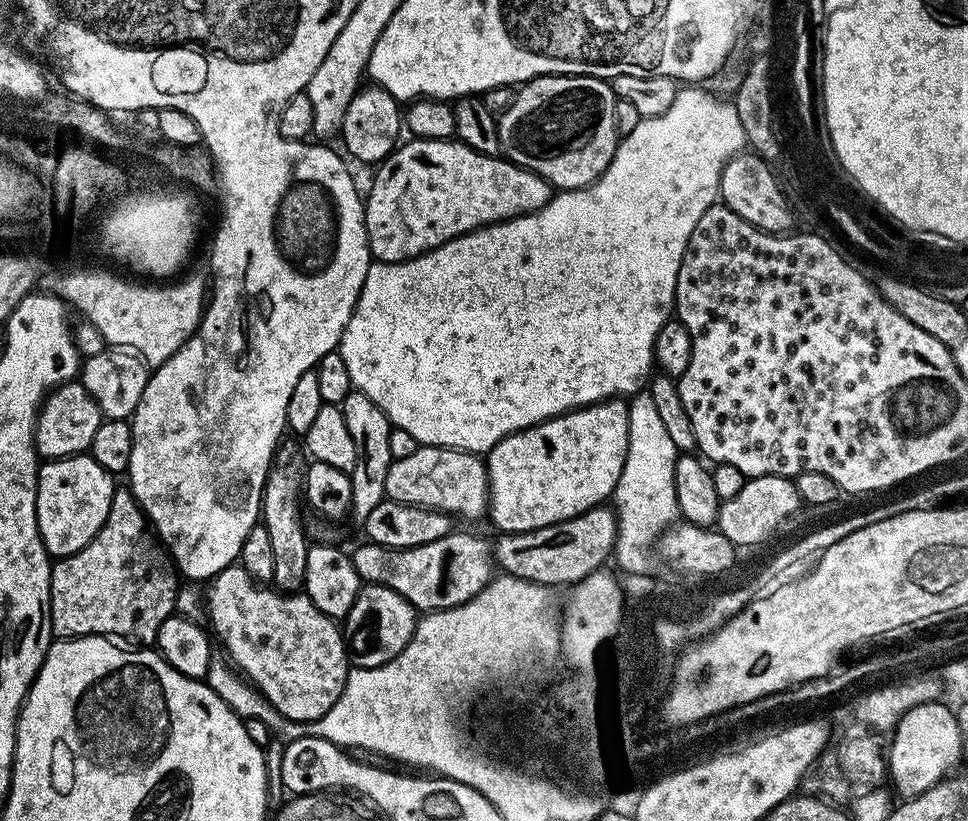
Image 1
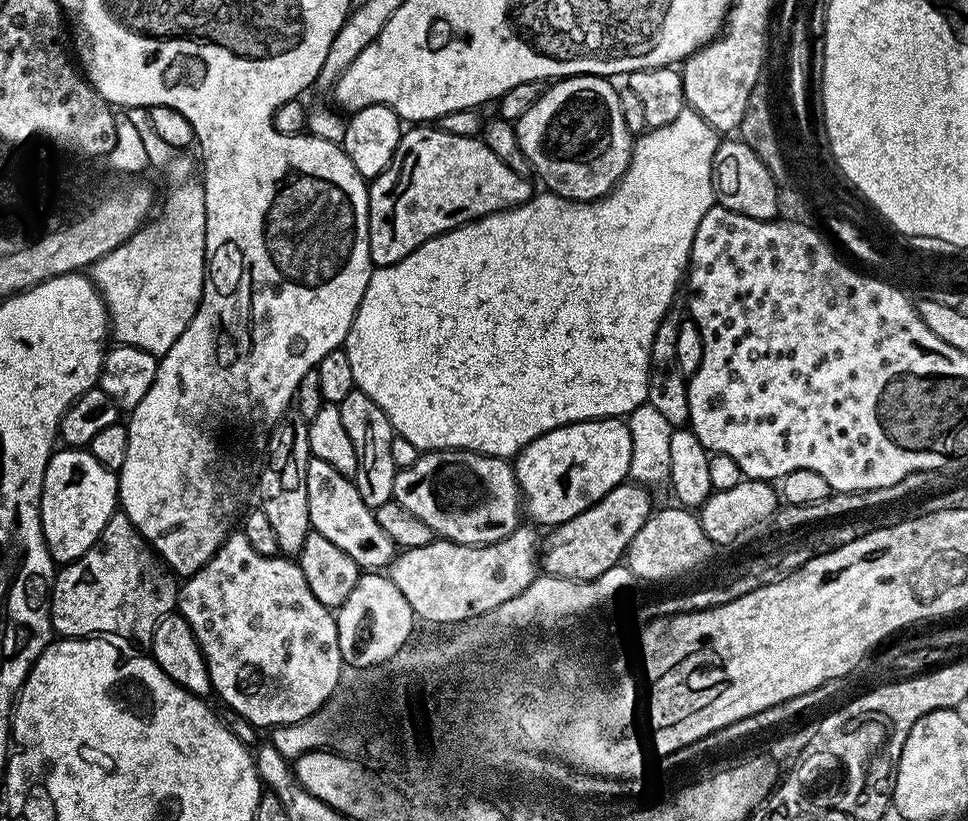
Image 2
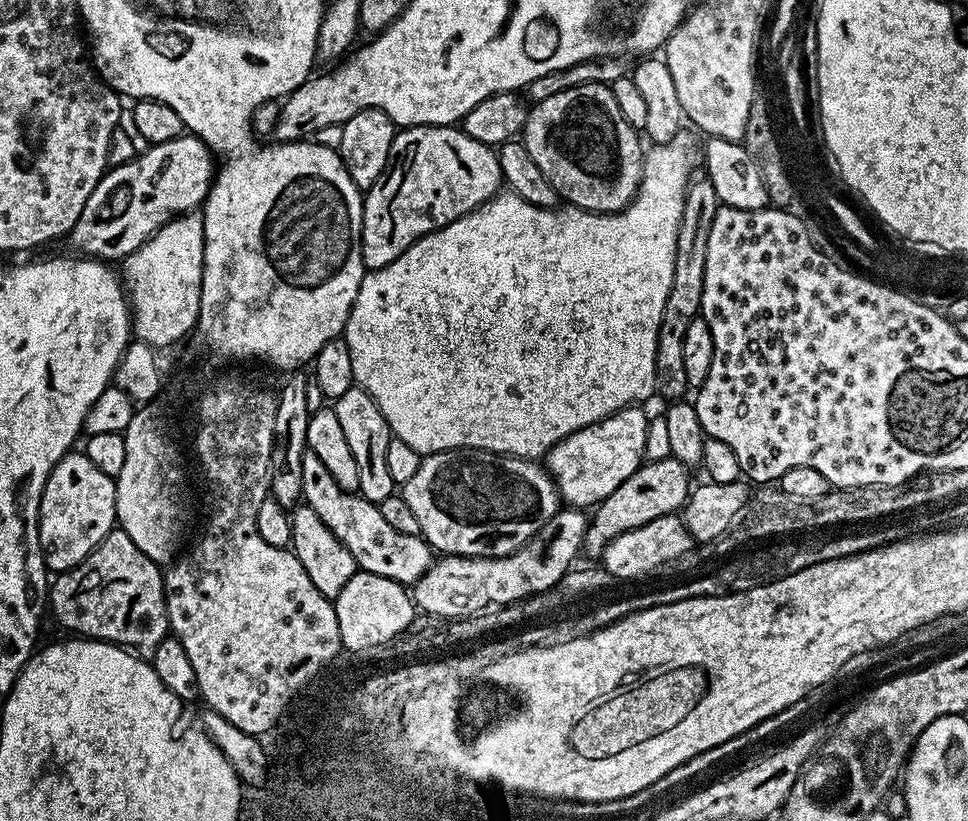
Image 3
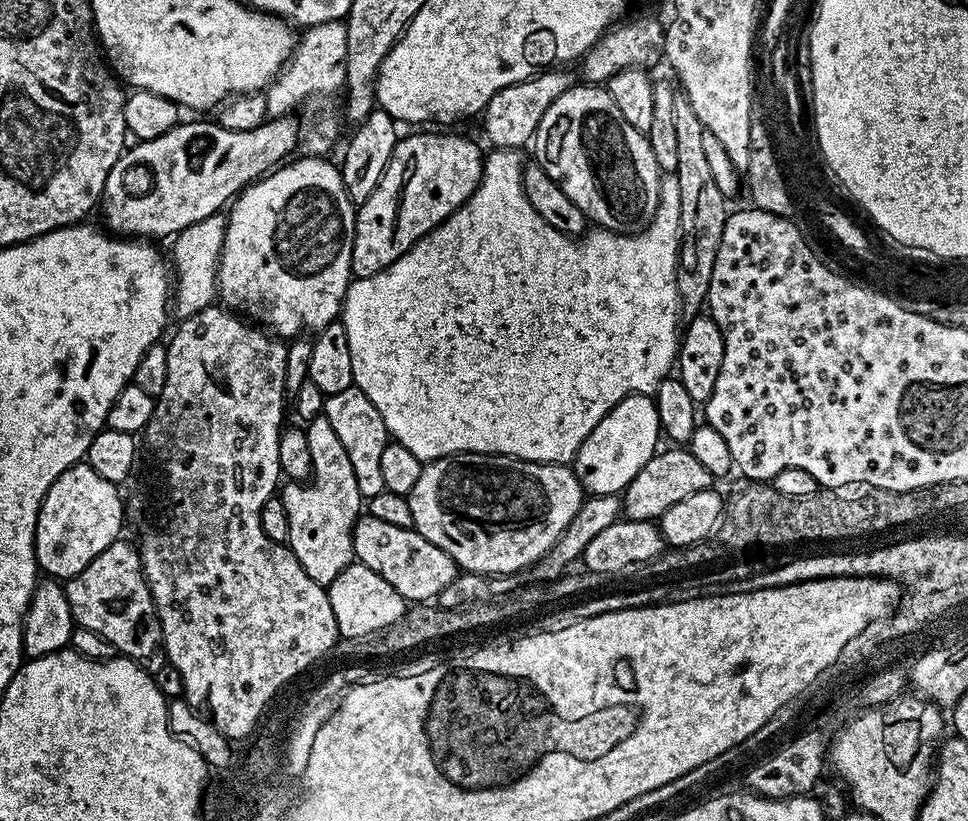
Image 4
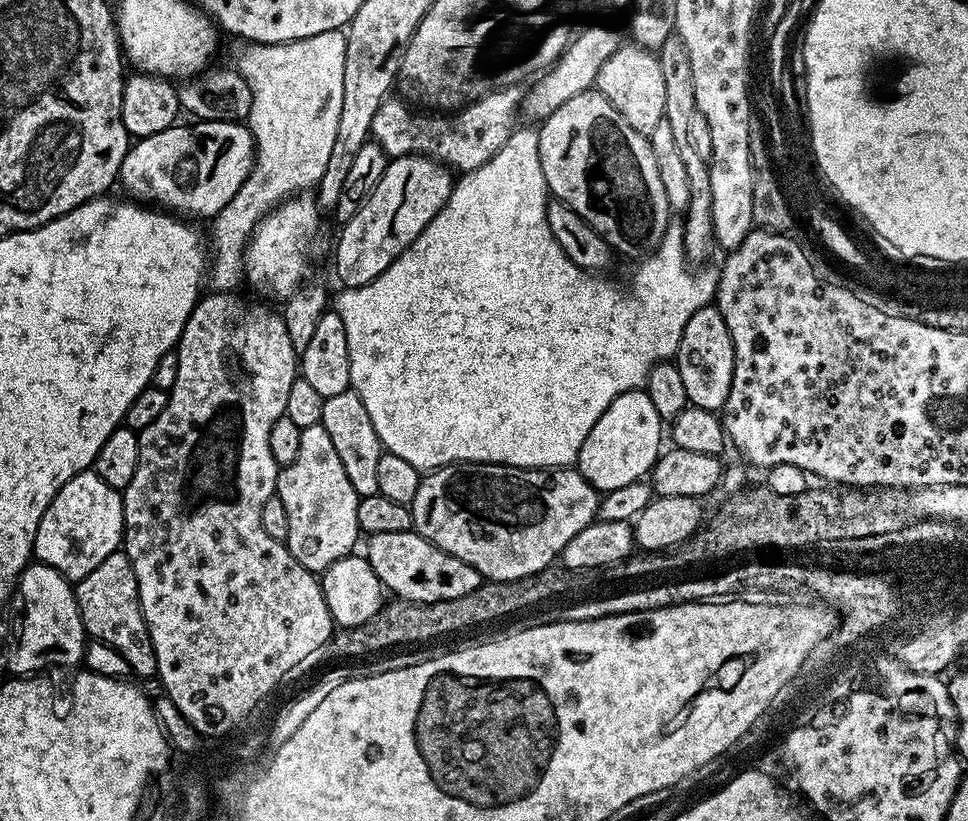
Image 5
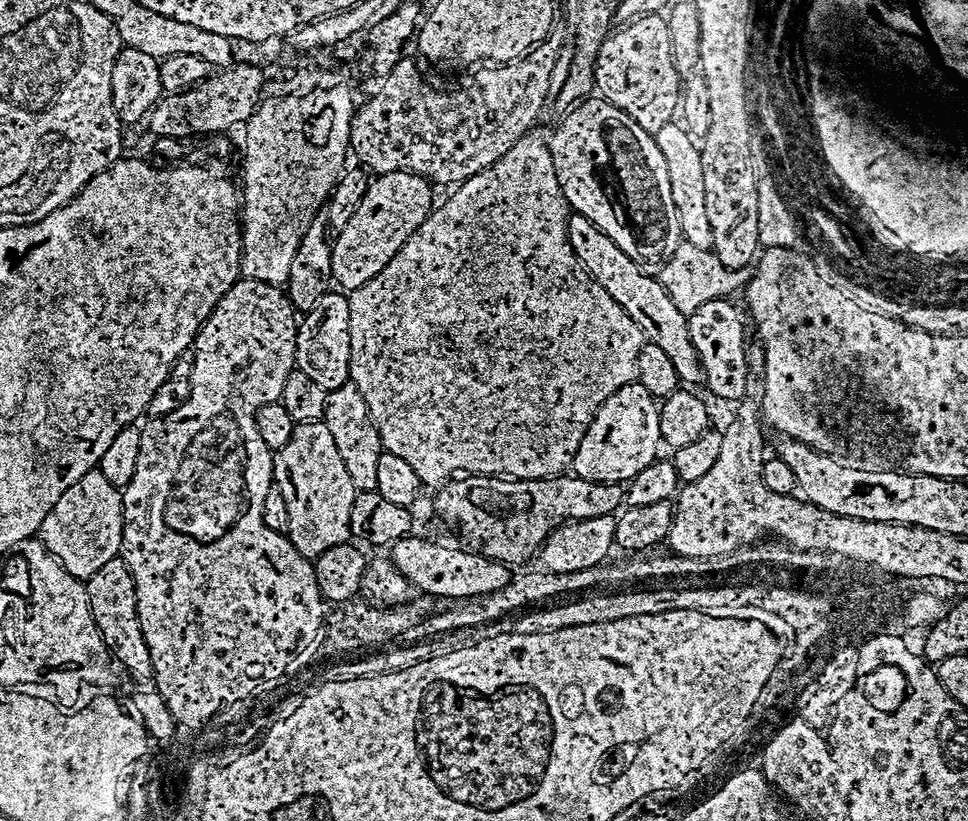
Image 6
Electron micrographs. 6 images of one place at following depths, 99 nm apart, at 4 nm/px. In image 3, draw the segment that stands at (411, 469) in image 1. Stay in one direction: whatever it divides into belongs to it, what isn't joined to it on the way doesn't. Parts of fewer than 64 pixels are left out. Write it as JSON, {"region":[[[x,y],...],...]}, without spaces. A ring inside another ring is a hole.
{"region":[[[474,448],[427,453],[414,478],[402,485],[402,495],[414,518],[418,518],[420,535],[437,553],[449,556],[514,554],[556,516],[562,504],[556,483],[537,461],[525,460],[522,456],[500,456],[496,452],[477,452]]]}

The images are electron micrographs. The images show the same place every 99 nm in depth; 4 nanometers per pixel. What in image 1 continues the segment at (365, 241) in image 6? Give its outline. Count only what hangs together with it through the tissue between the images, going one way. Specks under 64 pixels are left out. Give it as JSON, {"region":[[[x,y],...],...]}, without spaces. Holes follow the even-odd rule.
{"region":[[[412,138],[409,141],[409,144],[401,143],[375,169],[377,172],[372,180],[372,189],[366,192],[364,225],[368,231],[368,248],[372,252],[373,261],[397,264],[403,260],[412,260],[415,256],[450,242],[456,236],[474,232],[486,224],[498,224],[513,220],[516,216],[525,216],[528,212],[537,212],[554,195],[552,185],[537,172],[531,172],[507,158],[482,154],[461,144],[459,139]]]}

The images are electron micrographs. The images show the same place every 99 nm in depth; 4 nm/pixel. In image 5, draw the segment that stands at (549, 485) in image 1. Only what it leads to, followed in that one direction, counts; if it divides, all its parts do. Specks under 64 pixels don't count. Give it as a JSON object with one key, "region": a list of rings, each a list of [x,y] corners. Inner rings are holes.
{"region":[[[647,391],[622,394],[610,402],[602,418],[598,418],[590,434],[586,434],[586,442],[582,442],[582,450],[576,455],[575,467],[583,474],[584,481],[601,494],[618,490],[618,486],[630,486],[635,480],[644,480],[662,452],[660,427],[660,415],[654,410],[654,402],[650,402]]]}

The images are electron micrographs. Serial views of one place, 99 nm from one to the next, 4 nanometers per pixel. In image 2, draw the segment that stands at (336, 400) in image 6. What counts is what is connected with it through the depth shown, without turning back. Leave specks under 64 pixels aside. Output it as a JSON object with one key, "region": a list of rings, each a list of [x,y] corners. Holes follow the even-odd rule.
{"region":[[[353,390],[342,398],[339,404],[342,414],[342,426],[346,426],[346,434],[350,434],[350,442],[354,442],[354,450],[358,458],[354,483],[362,494],[362,502],[375,510],[388,500],[393,499],[394,478],[398,471],[394,458],[390,455],[390,442],[393,438],[392,424],[388,416],[370,397],[362,391]]]}

